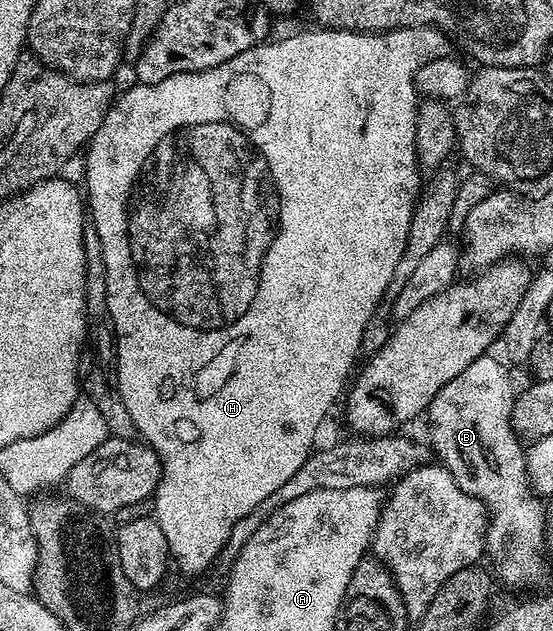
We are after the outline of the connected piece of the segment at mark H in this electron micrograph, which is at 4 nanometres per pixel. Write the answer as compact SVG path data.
M319 27L317 31L298 32L295 36L284 37L283 40L271 39L269 42L260 43L255 48L249 48L236 54L236 58L228 58L228 62L220 62L220 66L205 68L203 72L172 74L172 78L164 78L164 82L155 84L138 83L132 90L121 93L111 104L104 122L100 122L100 130L96 130L96 134L90 139L84 152L84 196L88 201L89 219L90 216L94 219L91 220L92 227L96 230L96 234L100 234L100 242L103 246L108 314L114 324L119 397L131 415L132 422L135 423L137 435L154 449L162 463L162 477L158 483L158 489L154 491L152 497L152 515L157 520L160 530L164 530L164 538L168 538L171 561L176 568L178 564L179 570L187 572L190 576L198 576L212 566L214 568L221 551L224 550L225 543L228 542L232 526L235 526L236 522L240 521L240 518L244 518L246 514L251 514L252 510L255 510L268 494L275 493L284 482L292 478L305 460L311 456L312 449L315 447L314 431L321 426L322 419L330 412L330 407L337 400L339 403L340 397L355 371L354 359L362 352L364 330L375 319L374 311L377 310L382 295L391 291L390 283L396 274L396 266L404 254L414 206L418 203L420 195L420 184L418 188L420 169L414 153L414 123L420 96L415 89L414 76L422 66L432 62L433 59L451 55L451 41L438 28L396 28L377 34L348 32L340 28L324 27Z

